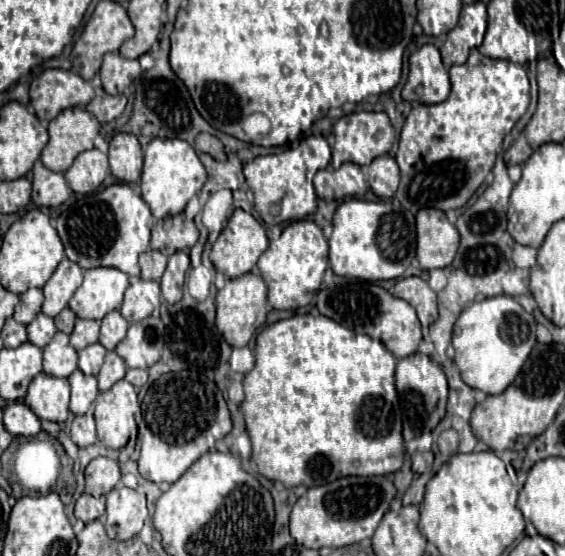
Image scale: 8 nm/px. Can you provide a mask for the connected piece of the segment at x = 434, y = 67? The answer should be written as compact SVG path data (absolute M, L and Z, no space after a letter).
M424 45L410 55L410 73L402 89L406 101L418 101L424 105L442 103L450 93L448 71L442 65L440 51L434 45Z

